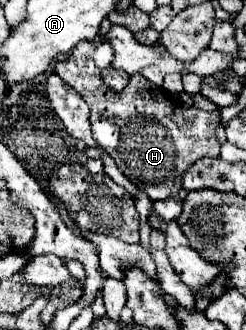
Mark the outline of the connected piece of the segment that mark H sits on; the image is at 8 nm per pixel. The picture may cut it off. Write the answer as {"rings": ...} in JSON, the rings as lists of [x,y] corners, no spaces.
{"rings":[[[84,41],[78,43],[78,47],[74,47],[74,51],[70,51],[66,61],[56,63],[56,73],[60,73],[62,81],[68,83],[70,87],[74,87],[82,99],[88,103],[90,107],[90,125],[92,125],[92,135],[98,141],[98,145],[102,149],[108,151],[108,155],[116,161],[118,169],[142,191],[148,193],[148,197],[152,201],[162,201],[170,195],[178,195],[178,191],[182,189],[182,173],[196,163],[202,157],[220,157],[220,143],[214,135],[216,125],[220,121],[218,113],[208,113],[196,107],[180,107],[180,103],[172,97],[166,95],[166,91],[162,91],[160,87],[154,87],[144,75],[130,75],[126,87],[116,93],[110,91],[106,87],[106,83],[102,83],[102,73],[100,69],[94,65],[92,55],[94,55],[96,45],[92,41]]]}

